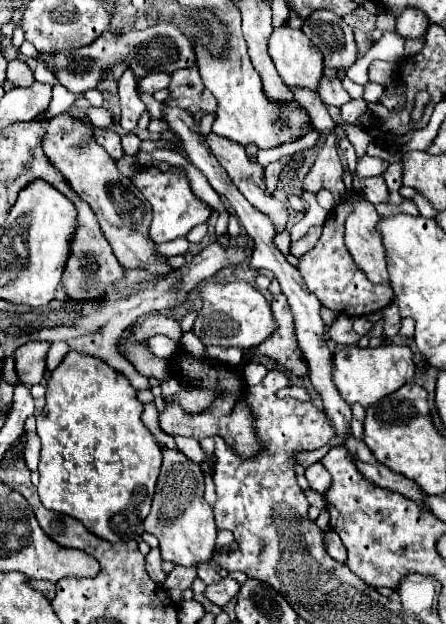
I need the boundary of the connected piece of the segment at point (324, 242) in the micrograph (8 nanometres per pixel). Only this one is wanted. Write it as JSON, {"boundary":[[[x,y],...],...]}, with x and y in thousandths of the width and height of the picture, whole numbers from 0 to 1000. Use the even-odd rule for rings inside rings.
{"boundary":[[[765,322],[760,329],[751,329],[751,335],[738,341],[738,348],[724,361],[724,373],[720,373],[711,393],[670,415],[670,438],[684,447],[684,457],[693,460],[693,466],[711,473],[720,489],[747,495],[751,502],[805,508],[805,505],[827,505],[827,502],[863,495],[881,479],[872,479],[868,457],[832,457],[832,450],[796,425],[796,418],[787,415],[787,409],[774,396],[774,351],[791,338],[791,332],[796,329],[787,322]]]}

